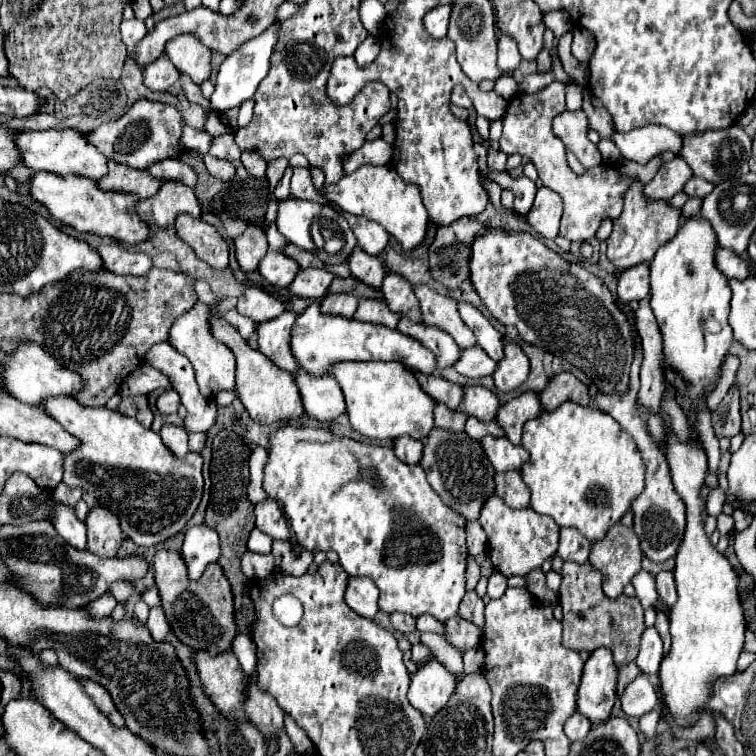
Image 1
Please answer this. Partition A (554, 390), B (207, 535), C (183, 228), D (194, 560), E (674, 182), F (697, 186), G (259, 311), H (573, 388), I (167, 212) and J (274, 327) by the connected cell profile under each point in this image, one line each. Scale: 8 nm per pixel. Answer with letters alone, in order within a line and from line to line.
A H
B D
C
E
F
G
I
J

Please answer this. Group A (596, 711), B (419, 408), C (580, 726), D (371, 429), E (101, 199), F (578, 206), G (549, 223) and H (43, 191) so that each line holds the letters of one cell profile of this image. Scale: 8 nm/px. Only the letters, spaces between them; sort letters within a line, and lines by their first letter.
A
B D
C
E H
F
G

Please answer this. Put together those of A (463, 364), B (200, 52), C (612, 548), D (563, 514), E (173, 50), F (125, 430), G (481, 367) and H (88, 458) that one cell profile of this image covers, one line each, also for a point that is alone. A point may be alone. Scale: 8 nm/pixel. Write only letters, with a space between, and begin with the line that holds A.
A G
B E
C
D
F H

